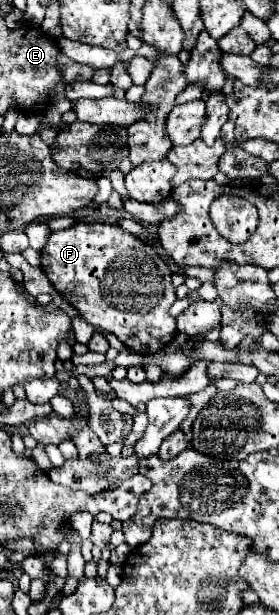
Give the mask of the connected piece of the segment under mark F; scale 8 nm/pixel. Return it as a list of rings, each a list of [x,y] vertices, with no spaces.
[[[78,221],[68,229],[54,231],[48,243],[40,251],[42,269],[48,275],[54,289],[78,309],[78,313],[94,327],[114,333],[130,351],[140,355],[154,355],[164,345],[168,345],[176,335],[176,319],[168,313],[170,305],[176,301],[172,287],[170,265],[154,251],[152,245],[144,243],[132,233],[126,233],[116,223],[86,223]]]

